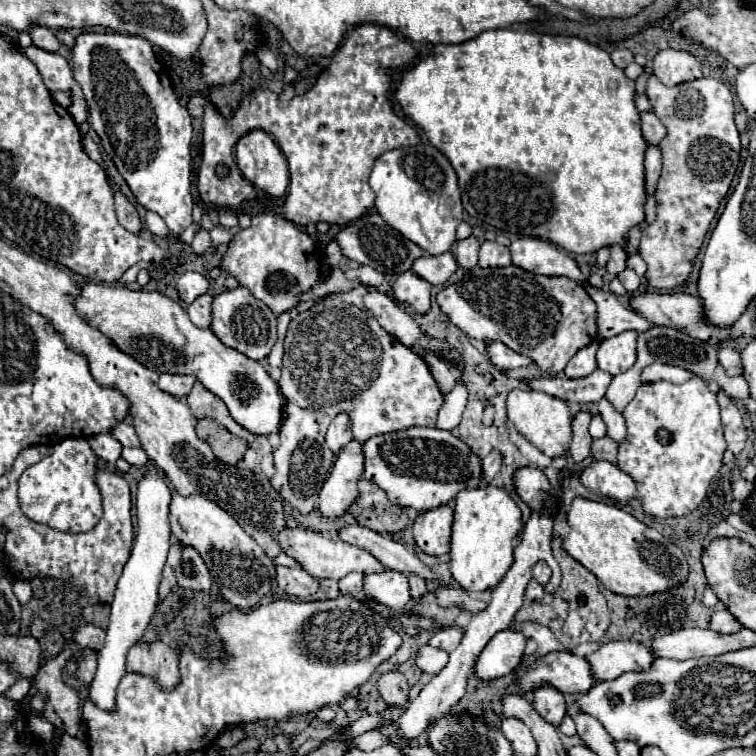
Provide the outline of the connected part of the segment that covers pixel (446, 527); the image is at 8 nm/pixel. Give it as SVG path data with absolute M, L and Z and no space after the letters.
M432 508L416 516L412 524L416 546L432 556L442 556L450 550L452 532L452 508Z

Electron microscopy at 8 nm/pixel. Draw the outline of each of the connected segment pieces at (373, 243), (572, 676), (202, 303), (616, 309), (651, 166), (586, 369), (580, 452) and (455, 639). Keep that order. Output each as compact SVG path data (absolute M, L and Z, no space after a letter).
M376 212L366 214L360 220L356 220L354 224L342 228L336 234L336 240L338 240L344 256L356 260L358 264L370 266L380 274L392 274L392 276L398 276L398 274L406 272L406 270L410 270L412 262L424 254L420 246L416 246L414 242L406 240L400 232L396 232L390 224L386 224L382 220L382 216L376 214Z
M550 652L528 666L522 666L516 676L518 690L522 694L534 692L536 688L550 684L562 694L588 692L594 684L590 666L584 658L570 652Z
M202 294L198 296L190 306L188 306L188 316L190 320L200 326L200 328L208 328L210 326L210 302L212 296L210 294Z
M584 282L582 286L590 294L590 298L598 304L598 338L596 338L598 342L612 338L612 336L626 332L626 330L644 332L644 330L650 328L650 322L646 318L628 310L618 300L618 296L614 296L610 290L594 288L588 282Z
M652 144L646 146L646 156L644 156L644 170L646 170L646 194L652 196L658 176L660 176L660 168L662 168L662 156L660 150Z
M598 342L582 348L582 352L576 352L568 366L564 368L564 374L568 378L584 378L588 374L592 374L598 366L596 366L596 350L598 350Z
M578 412L572 420L572 442L570 442L568 452L570 452L570 458L574 464L580 464L590 456L592 438L588 434L588 424L590 424L588 412Z
M454 626L454 628L444 628L444 630L438 630L432 638L430 638L430 646L434 648L440 648L440 650L446 650L446 652L452 652L460 640L464 636L464 630L460 626Z

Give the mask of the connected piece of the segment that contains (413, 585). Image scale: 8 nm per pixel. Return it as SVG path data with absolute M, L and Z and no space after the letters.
M408 576L410 580L410 592L412 592L412 598L416 602L420 602L426 594L426 584L422 584L422 580L418 580L418 576Z

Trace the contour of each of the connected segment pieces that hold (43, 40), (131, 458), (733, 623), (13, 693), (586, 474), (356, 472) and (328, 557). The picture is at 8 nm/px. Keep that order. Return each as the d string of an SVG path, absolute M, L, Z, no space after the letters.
M36 26L36 28L32 28L30 34L32 34L34 46L38 46L38 48L42 48L42 50L46 50L46 52L58 52L60 42L58 42L58 38L54 36L54 32L52 32L50 28L46 28L46 26Z
M124 448L122 458L132 466L144 466L148 462L148 456L142 448Z
M720 610L720 612L716 612L716 614L712 616L708 628L714 630L714 632L720 632L720 634L734 634L734 632L738 632L742 626L738 624L738 620L736 620L728 610Z
M22 678L22 680L18 680L18 682L16 682L8 692L6 692L6 696L12 698L12 700L18 700L18 702L20 702L24 696L28 696L30 688L32 688L32 680Z
M592 460L592 464L584 468L580 482L592 492L608 496L622 504L630 502L636 496L634 480L622 470L618 470L616 464L604 460Z
M352 440L338 456L336 464L320 490L318 512L324 518L338 520L354 502L356 482L362 478L362 450L360 442Z
M286 528L280 534L274 536L274 540L280 544L282 552L292 556L308 574L312 574L314 578L322 580L322 578L344 578L350 572L364 572L364 574L372 574L372 572L382 572L384 566L370 556L366 550L346 544L342 540L332 540L332 538L324 538L318 532L312 530L304 530L304 528Z

